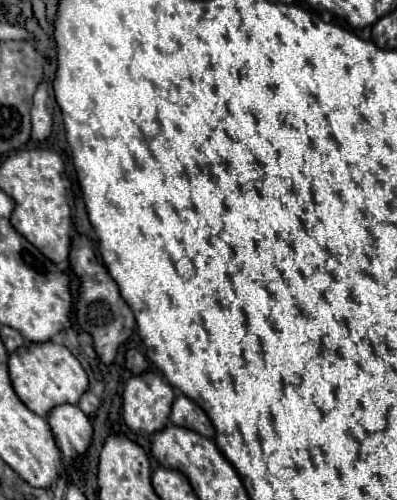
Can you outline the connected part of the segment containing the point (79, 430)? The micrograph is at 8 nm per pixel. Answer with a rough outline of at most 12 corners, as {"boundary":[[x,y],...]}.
{"boundary":[[76,405],[48,413],[64,457],[92,445],[92,423]]}

